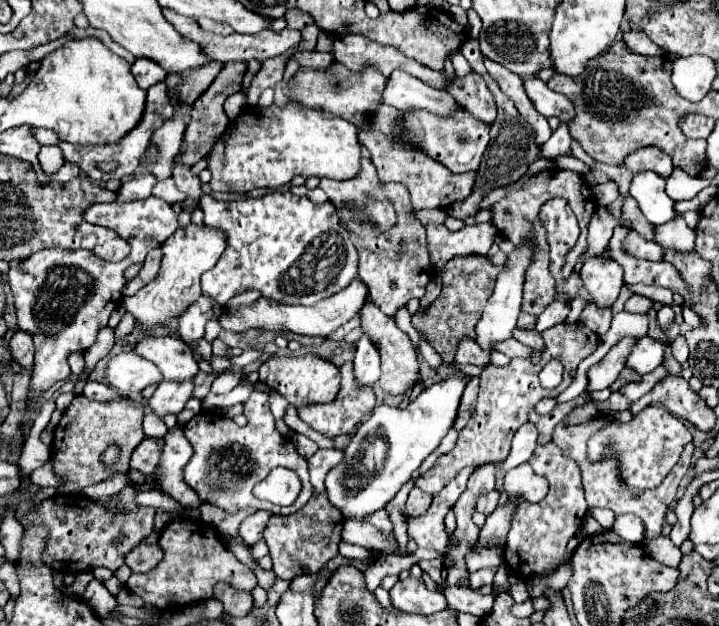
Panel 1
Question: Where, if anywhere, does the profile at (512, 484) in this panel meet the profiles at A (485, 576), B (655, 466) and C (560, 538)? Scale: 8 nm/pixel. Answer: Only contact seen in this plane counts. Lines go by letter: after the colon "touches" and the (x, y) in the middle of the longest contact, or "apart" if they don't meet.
A: apart
B: apart
C: touches (545, 479)

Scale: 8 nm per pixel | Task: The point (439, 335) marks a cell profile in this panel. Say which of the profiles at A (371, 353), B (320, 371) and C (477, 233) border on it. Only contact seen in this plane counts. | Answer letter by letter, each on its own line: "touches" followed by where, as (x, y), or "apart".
A: apart
B: apart
C: touches (460, 256)

